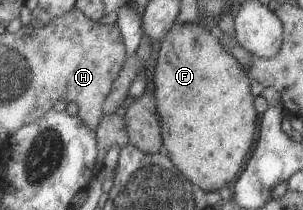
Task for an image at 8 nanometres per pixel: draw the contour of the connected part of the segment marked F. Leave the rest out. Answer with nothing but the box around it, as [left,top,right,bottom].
[122,23,255,191]

